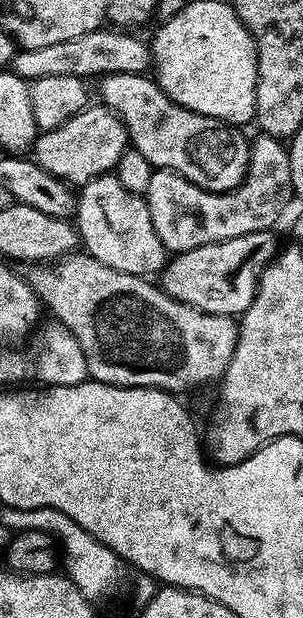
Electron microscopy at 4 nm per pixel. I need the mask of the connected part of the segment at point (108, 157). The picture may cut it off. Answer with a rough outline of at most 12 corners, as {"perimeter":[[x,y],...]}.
{"perimeter":[[93,103],[38,134],[33,159],[70,186],[112,172],[122,120]]}

